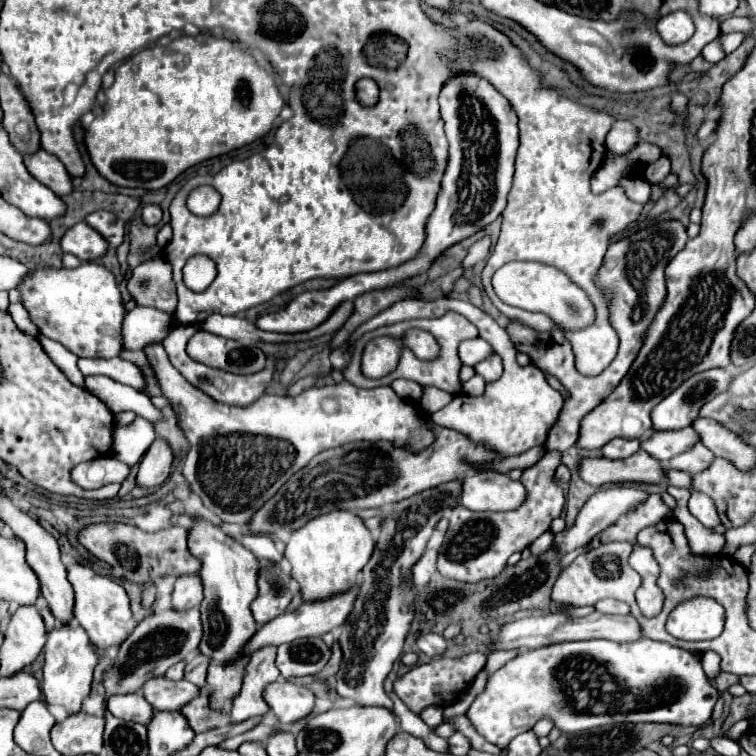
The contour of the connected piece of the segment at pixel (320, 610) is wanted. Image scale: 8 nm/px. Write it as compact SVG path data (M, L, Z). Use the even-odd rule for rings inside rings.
M356 588L338 594L336 598L330 598L328 602L306 602L298 610L290 614L280 614L272 622L266 622L256 630L256 634L246 642L246 658L252 656L252 652L264 648L264 646L280 646L284 642L294 642L298 638L312 638L312 636L324 636L326 632L332 632L344 624L344 618L352 612L352 602L356 598Z

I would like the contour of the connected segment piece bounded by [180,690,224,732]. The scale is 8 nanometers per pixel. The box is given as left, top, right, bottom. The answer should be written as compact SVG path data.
M204 690L196 698L192 698L188 704L184 704L180 712L186 716L194 732L206 732L210 728L216 728L224 718L222 710L210 708L210 694Z

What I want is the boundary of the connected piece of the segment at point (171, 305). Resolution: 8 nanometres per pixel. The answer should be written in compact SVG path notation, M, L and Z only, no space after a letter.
M152 258L132 270L128 278L128 292L138 306L150 306L172 314L176 310L176 284L172 280L172 266L164 258Z

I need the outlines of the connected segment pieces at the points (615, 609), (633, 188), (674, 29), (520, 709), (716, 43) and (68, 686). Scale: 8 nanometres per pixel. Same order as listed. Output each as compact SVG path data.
M600 600L596 604L596 610L608 612L608 614L630 614L630 606L620 600Z
M622 178L620 180L620 186L626 188L626 194L630 198L634 198L634 202L640 202L640 204L646 204L650 200L650 194L652 194L652 184L648 180L642 180L642 178Z
M672 12L658 21L656 29L664 44L678 46L692 38L694 22L686 12Z
M578 640L528 650L506 662L492 674L486 690L474 700L466 716L480 736L500 748L506 748L514 736L532 730L532 726L542 718L550 718L562 732L582 732L612 722L672 722L682 726L702 726L710 720L716 700L718 690L704 674L702 660L688 650L654 640L640 640L632 644Z
M716 38L716 40L712 40L712 42L702 50L702 56L704 56L708 62L716 64L716 62L720 62L726 54L724 54L724 50L722 50L722 46L720 46L720 40Z
M56 624L48 632L48 642L44 646L46 664L44 664L44 680L42 690L46 694L46 704L60 704L66 706L68 712L80 712L82 700L90 694L92 672L98 664L98 650L90 642L86 630L80 624Z

